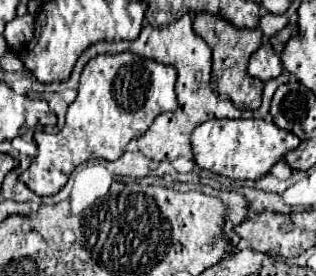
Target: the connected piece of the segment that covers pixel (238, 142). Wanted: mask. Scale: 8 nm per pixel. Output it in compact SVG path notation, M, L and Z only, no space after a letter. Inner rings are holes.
M209 119L191 133L193 161L211 173L231 179L261 179L289 151L299 147L299 139L265 119Z

